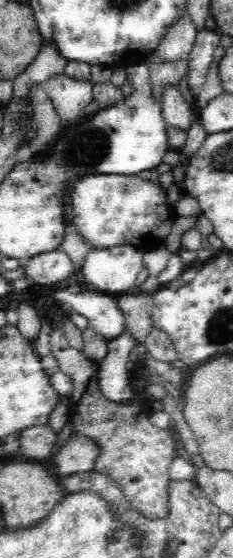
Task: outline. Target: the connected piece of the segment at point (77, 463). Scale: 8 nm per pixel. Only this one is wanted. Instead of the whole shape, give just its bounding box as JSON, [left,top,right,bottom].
[53,435,100,475]

